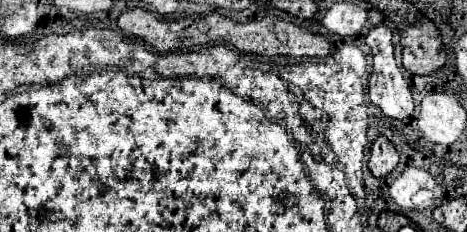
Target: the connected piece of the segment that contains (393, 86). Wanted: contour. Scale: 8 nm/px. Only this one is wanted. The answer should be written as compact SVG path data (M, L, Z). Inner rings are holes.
M377 26L367 34L367 46L373 52L373 72L369 76L369 98L373 104L377 104L385 116L389 118L409 118L415 104L411 90L403 78L403 72L399 70L395 56L393 56L393 44L391 44L391 30L385 26Z

